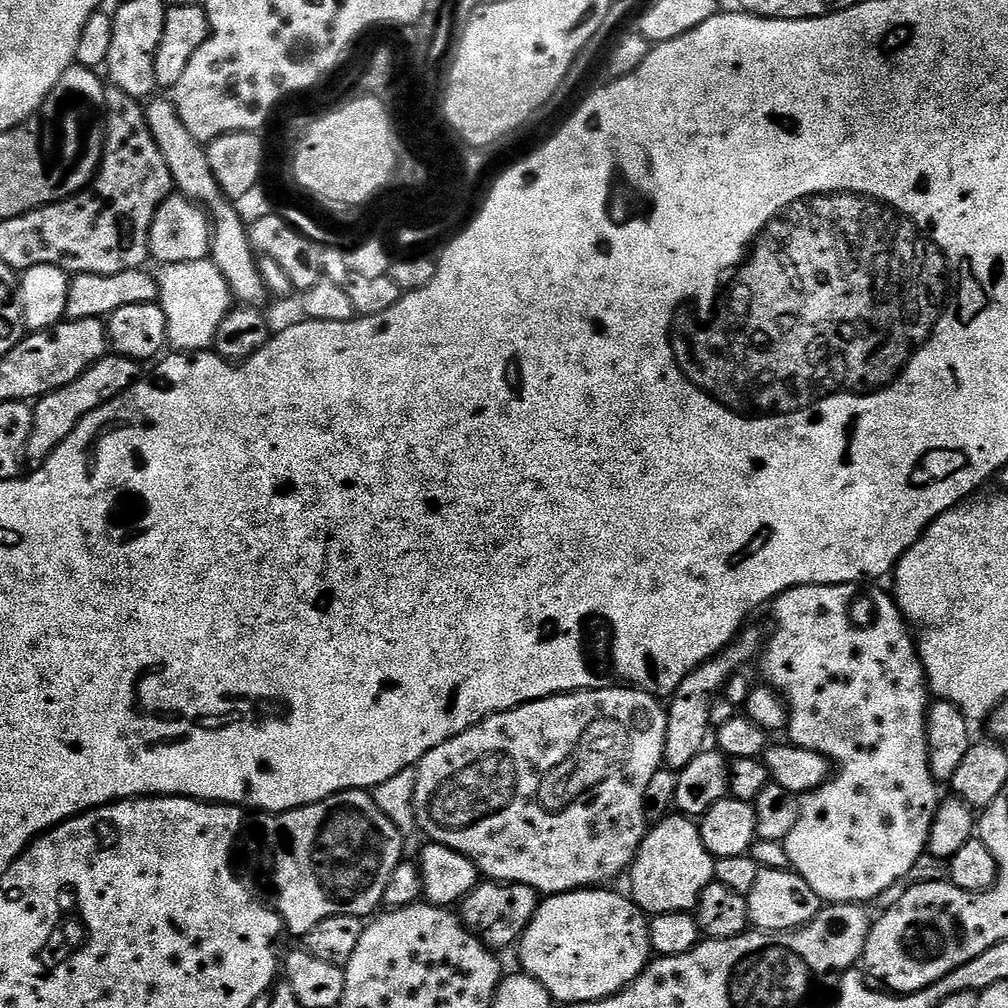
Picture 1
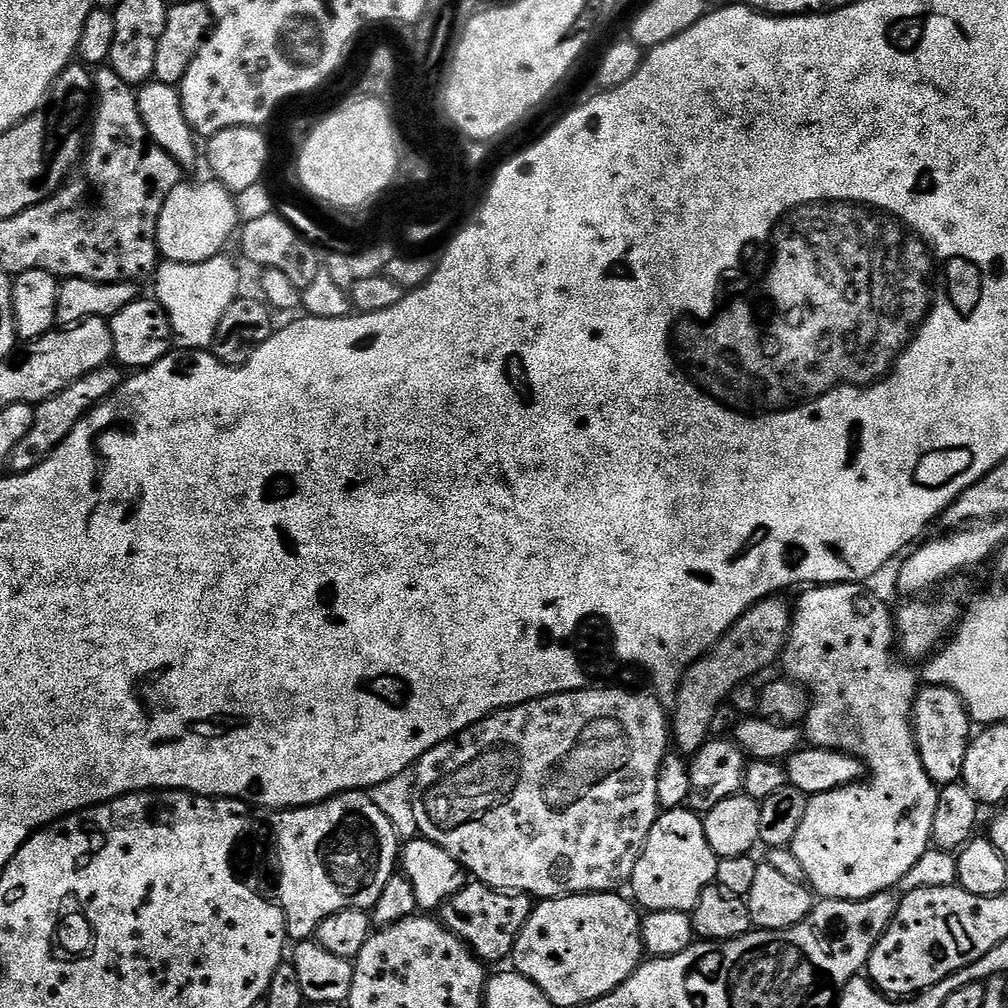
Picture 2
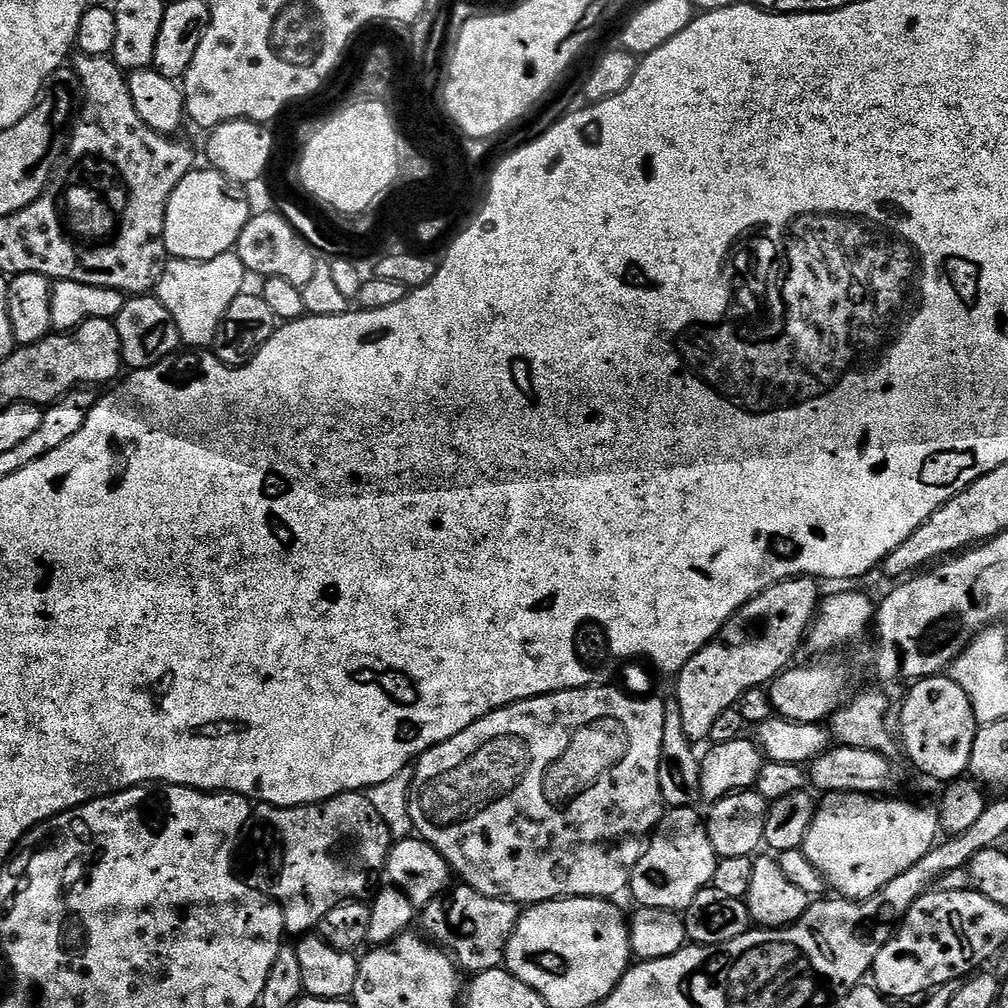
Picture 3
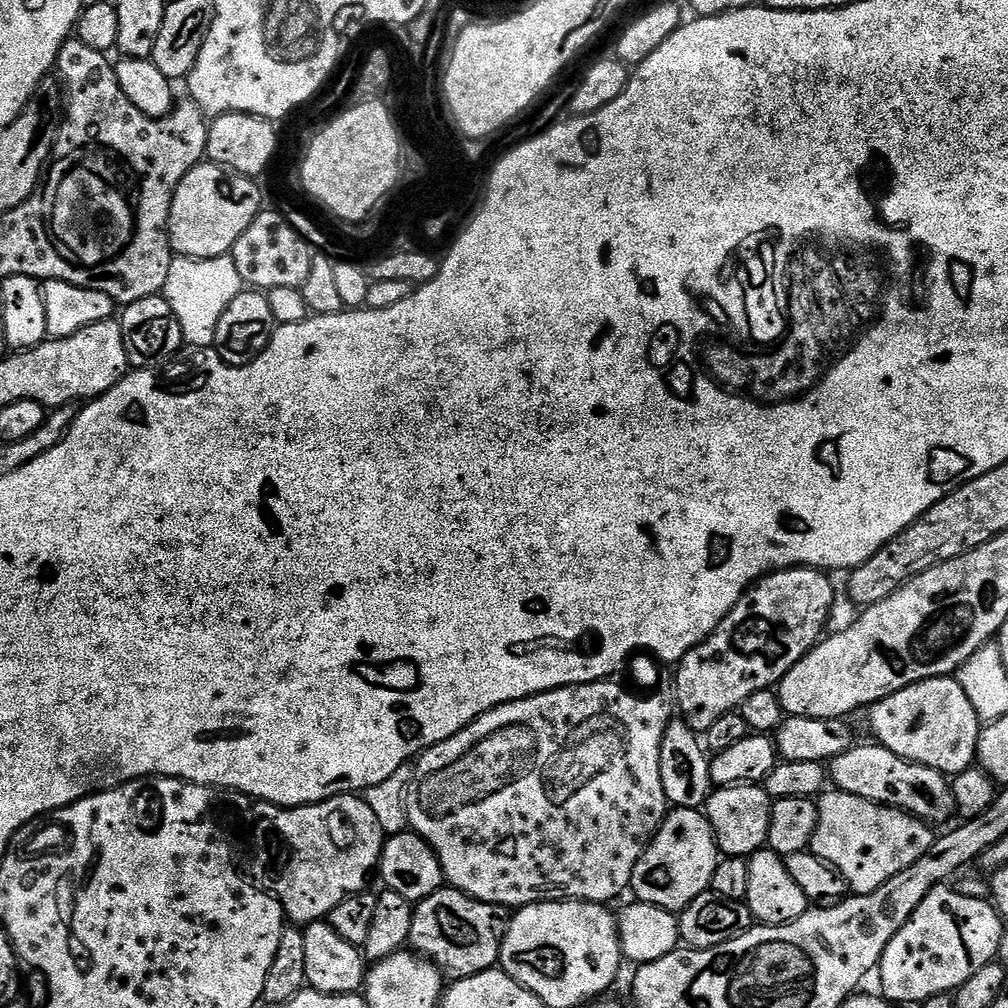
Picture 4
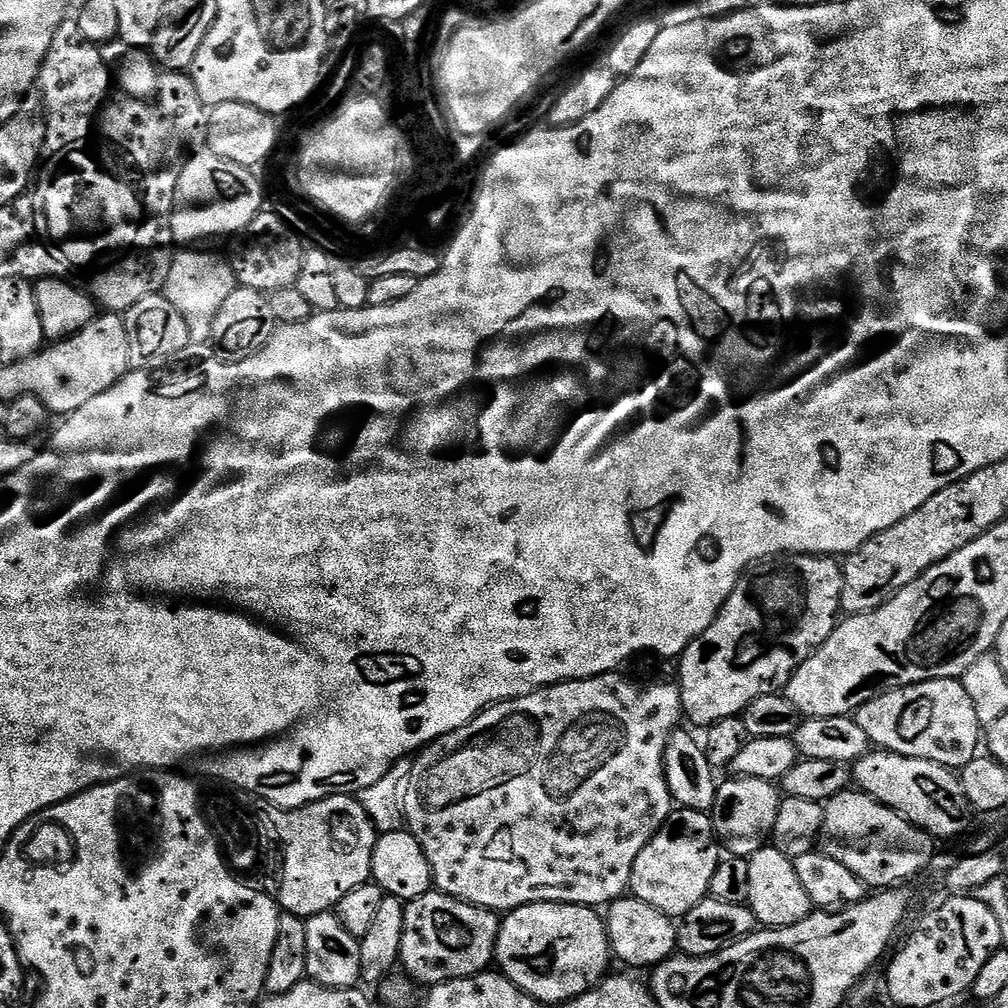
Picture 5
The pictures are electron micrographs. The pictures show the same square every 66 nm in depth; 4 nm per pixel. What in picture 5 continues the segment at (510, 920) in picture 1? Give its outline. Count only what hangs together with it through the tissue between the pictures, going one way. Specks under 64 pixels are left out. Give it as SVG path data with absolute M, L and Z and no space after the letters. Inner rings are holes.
M435 890L428 892L422 898L407 901L404 909L406 910L406 923L402 925L400 964L409 972L405 973L417 985L444 984L448 980L461 980L467 976L478 976L481 972L489 971L496 955L496 943L500 933L501 917L497 913L492 912L489 908L479 908L473 904L467 904L464 900Z

